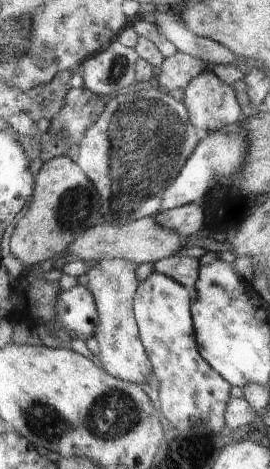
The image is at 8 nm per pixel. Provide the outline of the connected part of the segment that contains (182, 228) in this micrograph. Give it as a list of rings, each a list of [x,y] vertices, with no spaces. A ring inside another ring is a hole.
[[[197,203],[162,210],[154,218],[162,227],[174,230],[179,236],[186,239],[190,235],[196,235],[198,229],[204,223],[204,213]]]

